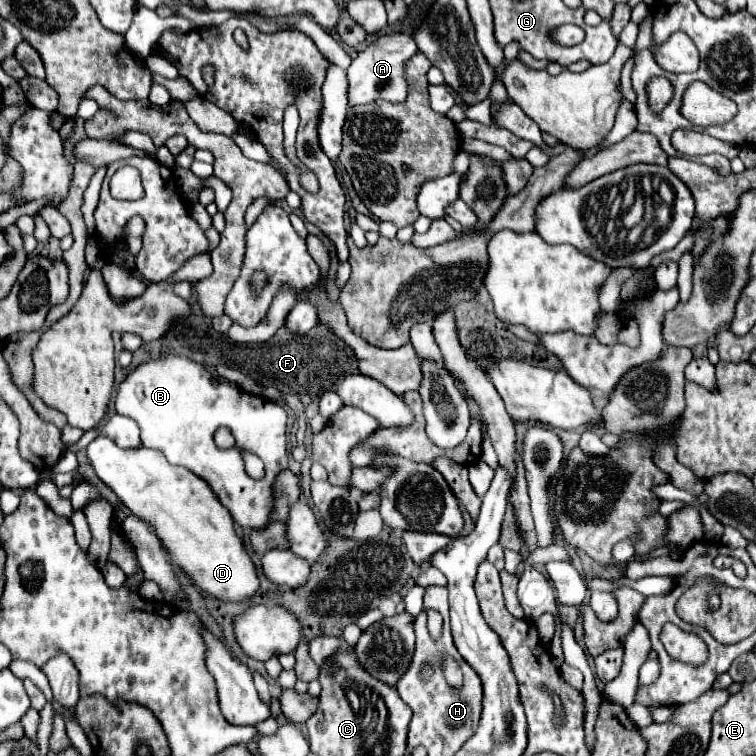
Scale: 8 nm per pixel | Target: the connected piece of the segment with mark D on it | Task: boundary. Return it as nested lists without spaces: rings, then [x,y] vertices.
[[[99,434],[87,446],[87,456],[91,460],[91,466],[97,478],[103,484],[107,484],[133,514],[143,516],[155,528],[157,536],[163,540],[165,548],[169,550],[173,566],[183,568],[201,592],[219,600],[245,600],[257,592],[259,580],[257,580],[255,564],[251,562],[247,550],[243,548],[241,538],[235,532],[233,518],[227,512],[227,508],[223,508],[221,500],[217,500],[215,492],[211,492],[209,484],[201,476],[195,476],[191,470],[183,466],[169,464],[167,458],[159,450],[151,450],[145,446],[135,448],[135,450],[119,448],[105,434]]]

